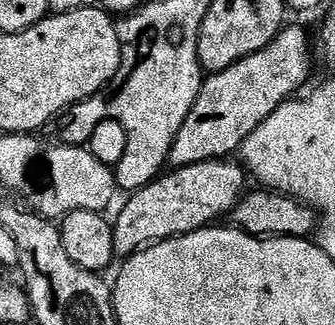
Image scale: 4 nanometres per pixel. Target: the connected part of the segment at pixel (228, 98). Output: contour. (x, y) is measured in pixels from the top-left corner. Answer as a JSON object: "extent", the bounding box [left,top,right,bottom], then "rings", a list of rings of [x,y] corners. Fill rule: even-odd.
{"extent":[168,24,312,168],"rings":[[[289,24],[277,31],[275,40],[271,40],[267,48],[231,64],[231,68],[212,71],[202,81],[199,96],[191,112],[187,112],[179,136],[175,136],[168,165],[173,168],[190,166],[236,155],[243,140],[247,140],[247,136],[251,136],[275,108],[290,101],[300,91],[297,89],[308,80],[312,66],[308,32],[301,26]]]}

